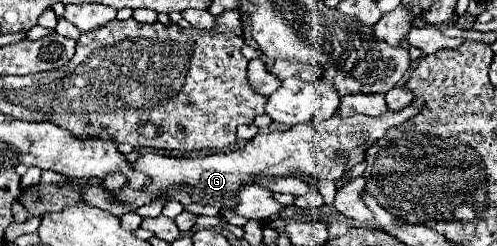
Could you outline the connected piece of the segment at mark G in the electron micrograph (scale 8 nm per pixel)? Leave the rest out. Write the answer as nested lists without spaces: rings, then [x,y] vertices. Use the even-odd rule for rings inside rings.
[[[422,100],[412,102],[408,108],[400,112],[386,112],[382,116],[354,116],[354,118],[338,118],[332,116],[330,120],[316,122],[312,120],[310,124],[298,124],[290,128],[288,132],[270,132],[270,134],[258,134],[252,142],[246,144],[242,150],[230,150],[230,152],[220,152],[204,158],[172,158],[172,156],[162,156],[156,152],[142,152],[140,160],[134,162],[134,166],[148,174],[152,178],[150,190],[132,190],[128,184],[124,190],[116,194],[110,194],[102,186],[88,186],[88,184],[74,184],[60,190],[56,184],[38,184],[32,188],[22,190],[20,200],[30,212],[30,216],[42,216],[42,212],[60,212],[64,210],[66,204],[72,204],[72,198],[76,200],[76,192],[80,200],[86,200],[88,204],[94,204],[102,210],[112,212],[114,216],[122,216],[126,212],[138,210],[140,206],[152,202],[158,194],[168,194],[168,198],[174,198],[182,204],[190,202],[200,202],[200,204],[212,204],[218,208],[234,208],[234,196],[238,192],[240,184],[252,184],[254,174],[268,174],[268,176],[294,176],[298,170],[308,172],[318,178],[328,178],[328,180],[338,180],[342,176],[342,168],[334,166],[332,158],[338,152],[344,152],[352,164],[358,164],[364,160],[364,150],[382,138],[388,128],[396,124],[404,124],[410,116],[418,114],[422,108]]]

